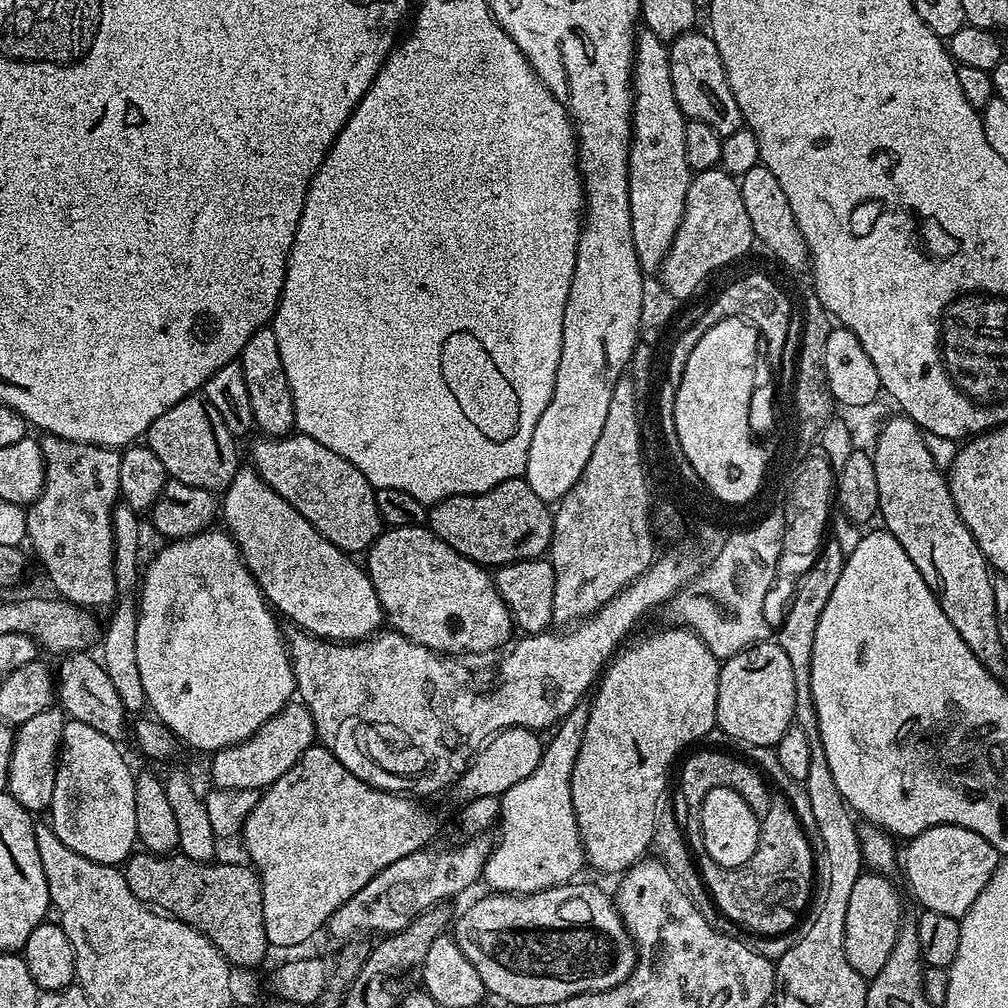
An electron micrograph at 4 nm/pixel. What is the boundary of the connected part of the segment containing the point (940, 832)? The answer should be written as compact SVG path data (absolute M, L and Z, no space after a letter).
M953 824L930 826L922 834L911 837L907 844L908 849L902 852L902 872L904 868L912 896L921 904L919 907L957 918L974 906L974 898L982 894L1002 859L982 834Z

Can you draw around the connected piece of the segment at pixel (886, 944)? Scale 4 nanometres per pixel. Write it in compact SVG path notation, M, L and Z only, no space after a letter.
M865 871L858 882L854 882L850 906L846 906L846 958L850 966L854 966L854 970L866 978L878 975L882 966L886 966L886 958L890 958L890 950L894 950L902 923L900 896L888 880L891 879L887 875Z

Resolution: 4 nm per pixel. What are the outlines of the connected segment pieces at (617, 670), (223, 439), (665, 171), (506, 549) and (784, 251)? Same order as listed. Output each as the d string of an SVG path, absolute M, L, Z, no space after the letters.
M663 627L642 637L637 644L629 643L623 650L617 651L614 659L605 667L595 689L596 697L594 692L590 700L592 709L586 722L586 734L582 734L582 750L578 750L578 758L574 762L574 814L587 863L593 864L600 872L623 874L632 865L645 859L647 852L644 851L652 848L654 818L659 809L656 807L664 796L672 763L674 768L687 744L702 739L711 728L717 727L721 661L691 628Z
M193 394L182 398L182 402L174 402L166 414L158 414L146 433L146 447L158 454L158 462L168 471L169 477L178 482L186 482L186 486L202 486L202 490L210 490L217 494L223 493L230 486L237 469L242 466L242 460L236 453L237 437L226 430L226 426L219 416L218 410L210 406L210 402L203 394Z
M647 30L637 31L636 57L632 59L632 145L628 155L628 185L630 186L630 226L634 234L634 250L638 254L640 271L645 274L655 273L664 262L664 255L670 250L674 238L678 234L678 226L682 222L682 214L686 206L686 194L693 178L693 170L686 158L686 117L684 111L678 106L678 98L674 98L674 82L670 82L670 58L668 57L669 45L659 40L652 32Z
M525 477L507 479L489 491L478 495L454 495L438 504L431 505L427 513L427 525L432 533L442 538L451 549L470 557L476 564L497 568L514 561L539 559L543 557L552 540L552 517L546 502L530 489Z
M758 163L739 177L742 190L742 202L746 205L746 214L750 217L753 237L760 240L788 268L800 268L809 263L808 247L804 241L802 230L798 230L798 222L794 222L794 214L790 210L790 202L786 202L786 194L782 194L782 186L778 186L778 178L770 174L770 170Z

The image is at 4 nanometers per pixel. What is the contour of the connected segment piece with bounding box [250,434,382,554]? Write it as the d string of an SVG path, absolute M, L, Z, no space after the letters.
M265 435L260 439L264 440L252 444L250 460L256 473L334 546L349 554L367 553L369 546L380 536L382 521L375 504L376 489L366 474L309 436Z

